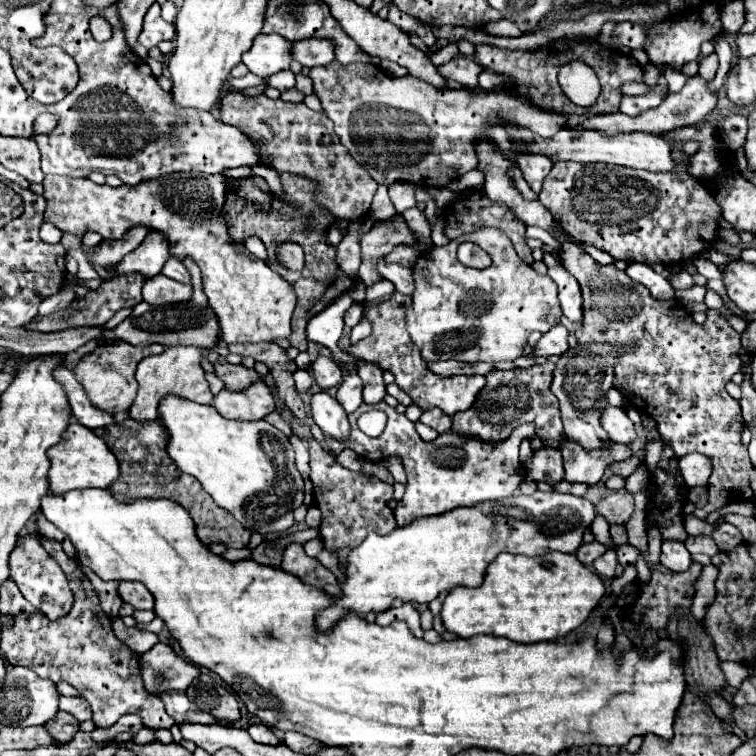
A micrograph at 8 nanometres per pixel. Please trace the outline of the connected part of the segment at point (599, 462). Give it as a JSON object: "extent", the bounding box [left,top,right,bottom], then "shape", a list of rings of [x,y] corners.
{"extent":[561,438,633,484],"shape":[[[567,438],[567,442],[561,446],[561,454],[565,464],[565,480],[595,484],[601,480],[607,464],[631,458],[633,450],[631,446],[609,442],[609,446],[603,450],[587,452],[585,448],[581,448],[579,444],[573,444]]]}

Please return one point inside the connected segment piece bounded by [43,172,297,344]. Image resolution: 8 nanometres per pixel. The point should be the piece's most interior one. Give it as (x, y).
(252, 303)

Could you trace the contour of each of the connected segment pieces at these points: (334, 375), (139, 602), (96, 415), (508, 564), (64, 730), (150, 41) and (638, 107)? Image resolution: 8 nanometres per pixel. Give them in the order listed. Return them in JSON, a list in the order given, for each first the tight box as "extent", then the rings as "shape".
[{"extent":[313,356,343,390],"shape":[[[319,356],[313,364],[313,376],[315,376],[315,382],[321,386],[321,390],[331,390],[335,386],[341,384],[343,376],[341,376],[341,368],[335,360],[331,358],[325,358],[325,356]]]},{"extent":[119,582,153,610],"shape":[[[119,582],[119,596],[135,610],[153,610],[153,596],[139,582]]]},{"extent":[55,368,113,430],"shape":[[[57,368],[55,378],[65,386],[65,392],[67,392],[67,398],[69,398],[69,404],[77,422],[81,422],[83,426],[91,430],[113,424],[113,414],[91,404],[91,400],[87,398],[87,392],[83,390],[83,386],[77,382],[75,374],[69,368]]]},{"extent":[441,552,603,644],"shape":[[[549,552],[537,558],[501,554],[489,564],[485,582],[479,588],[457,586],[449,590],[441,618],[445,628],[459,638],[493,634],[521,644],[551,642],[579,628],[603,594],[601,576],[585,568],[575,554]]]},{"extent":[45,712,79,746],"shape":[[[57,712],[57,716],[45,724],[45,730],[57,746],[63,746],[79,732],[79,720],[69,712]]]},{"extent":[139,2,175,48],"shape":[[[155,2],[149,8],[149,12],[145,14],[145,22],[143,22],[143,30],[139,34],[139,42],[145,48],[153,48],[161,40],[171,40],[173,34],[175,34],[175,26],[161,18],[161,6]]]},{"extent":[619,78,667,116],"shape":[[[661,78],[659,84],[653,86],[649,94],[645,94],[645,96],[625,96],[621,100],[619,110],[627,116],[637,116],[637,112],[657,108],[657,104],[661,104],[665,94],[667,94],[667,82],[665,82],[665,78]]]}]

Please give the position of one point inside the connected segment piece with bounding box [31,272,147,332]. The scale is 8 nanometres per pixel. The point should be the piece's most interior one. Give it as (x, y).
(118, 292)

